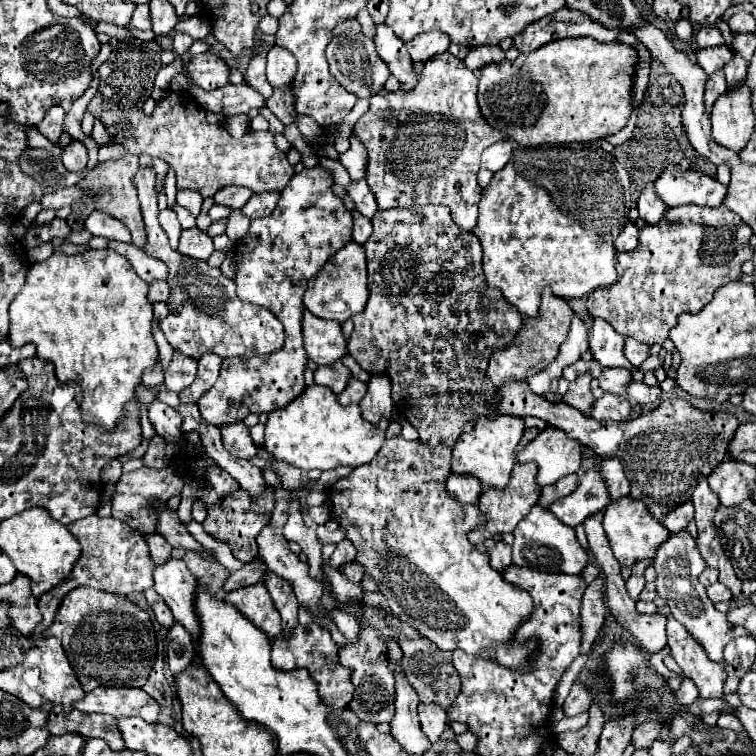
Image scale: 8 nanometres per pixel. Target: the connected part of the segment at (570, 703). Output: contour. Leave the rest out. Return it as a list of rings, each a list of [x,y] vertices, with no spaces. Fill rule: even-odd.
[[[575,683],[571,687],[571,693],[569,697],[565,699],[563,703],[563,713],[565,717],[573,717],[573,715],[579,715],[579,713],[585,713],[589,711],[589,705],[591,705],[591,697],[589,697],[589,689],[587,685],[581,685],[581,683]]]

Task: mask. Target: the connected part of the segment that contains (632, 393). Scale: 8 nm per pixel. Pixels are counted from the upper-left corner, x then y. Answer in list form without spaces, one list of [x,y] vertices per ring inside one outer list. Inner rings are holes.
[[[631,381],[627,385],[627,395],[631,399],[635,399],[637,403],[643,403],[643,405],[649,405],[649,403],[657,403],[661,399],[661,389],[659,387],[647,387],[645,383],[637,383],[637,381]]]

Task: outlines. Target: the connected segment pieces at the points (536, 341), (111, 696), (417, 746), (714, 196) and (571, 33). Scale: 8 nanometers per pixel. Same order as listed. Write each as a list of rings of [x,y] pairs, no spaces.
[[[545,289],[541,293],[541,313],[539,313],[539,317],[535,317],[535,319],[525,317],[523,327],[521,327],[517,339],[513,341],[513,345],[509,349],[503,349],[503,351],[497,349],[495,355],[491,355],[487,375],[491,377],[495,387],[503,387],[505,381],[509,381],[509,379],[515,379],[515,381],[527,379],[529,375],[535,375],[535,373],[543,371],[545,367],[549,367],[559,353],[559,345],[565,341],[565,337],[569,333],[571,317],[573,317],[573,311],[567,305],[567,301],[557,299],[551,293],[551,289]]]
[[[97,687],[97,689],[89,691],[79,703],[73,703],[73,707],[83,713],[105,713],[105,715],[113,715],[113,717],[141,717],[147,723],[157,723],[157,715],[159,715],[159,705],[143,689]]]
[[[387,655],[387,667],[391,667],[391,673],[395,675],[395,715],[391,719],[391,737],[403,747],[403,751],[409,751],[411,755],[421,755],[429,749],[429,739],[423,735],[419,727],[417,717],[417,705],[419,697],[411,683],[405,677],[405,671],[399,663],[393,663]]]
[[[667,165],[657,177],[655,189],[667,207],[687,203],[719,207],[725,197],[725,185],[721,185],[715,177],[703,171],[683,169],[681,165]]]
[[[563,7],[555,15],[547,15],[527,25],[527,29],[523,29],[523,33],[513,39],[513,45],[519,53],[531,53],[545,43],[565,37],[593,37],[599,41],[601,31],[605,29],[591,17],[583,15],[581,11],[571,11]]]

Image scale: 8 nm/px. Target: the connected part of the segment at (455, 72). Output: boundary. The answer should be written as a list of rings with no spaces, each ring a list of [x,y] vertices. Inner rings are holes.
[[[449,51],[431,57],[421,73],[419,85],[411,93],[387,93],[379,91],[375,97],[371,97],[371,109],[355,123],[353,133],[357,139],[365,145],[367,149],[367,173],[365,181],[369,183],[369,189],[373,191],[379,209],[413,209],[413,207],[423,207],[429,203],[441,203],[449,207],[451,217],[457,227],[463,231],[471,233],[475,223],[477,223],[477,205],[481,199],[481,185],[477,183],[477,171],[481,169],[479,159],[481,153],[503,139],[501,131],[495,131],[487,121],[483,121],[479,105],[477,105],[477,75],[469,71],[461,59],[453,57]],[[391,109],[393,115],[399,115],[399,111],[407,111],[407,115],[427,115],[427,135],[422,131],[422,125],[411,125],[413,119],[409,119],[406,127],[395,127],[391,121],[385,121],[385,111]]]

